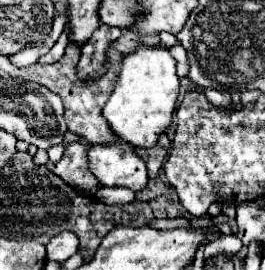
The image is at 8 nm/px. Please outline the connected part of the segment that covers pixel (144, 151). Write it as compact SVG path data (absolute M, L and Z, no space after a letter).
M162 134L152 148L134 148L134 152L144 160L150 178L156 178L160 174L160 168L168 154L168 146L170 146L170 140L166 134Z

